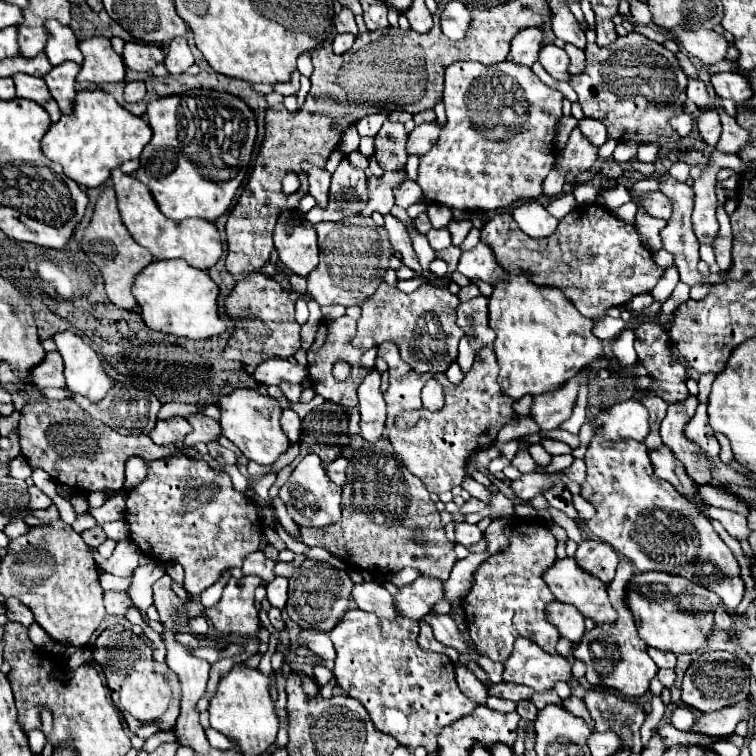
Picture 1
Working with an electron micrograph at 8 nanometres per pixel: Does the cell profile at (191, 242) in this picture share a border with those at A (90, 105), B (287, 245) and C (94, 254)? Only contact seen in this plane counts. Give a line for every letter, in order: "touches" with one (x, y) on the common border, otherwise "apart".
A: touches (120, 170)
B: apart
C: touches (125, 225)

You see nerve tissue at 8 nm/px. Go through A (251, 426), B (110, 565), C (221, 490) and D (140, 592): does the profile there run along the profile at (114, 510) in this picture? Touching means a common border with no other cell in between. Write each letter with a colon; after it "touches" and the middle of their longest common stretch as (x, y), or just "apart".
A: apart
B: apart
C: touches (124, 504)
D: apart

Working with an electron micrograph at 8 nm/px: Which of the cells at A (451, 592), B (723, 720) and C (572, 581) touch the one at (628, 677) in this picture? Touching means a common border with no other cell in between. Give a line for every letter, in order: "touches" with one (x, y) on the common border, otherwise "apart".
A: apart
B: apart
C: touches (611, 607)

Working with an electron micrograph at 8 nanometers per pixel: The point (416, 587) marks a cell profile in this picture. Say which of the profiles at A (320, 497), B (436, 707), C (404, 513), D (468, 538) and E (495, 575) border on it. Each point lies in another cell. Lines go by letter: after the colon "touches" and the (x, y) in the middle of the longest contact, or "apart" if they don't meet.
A: apart
B: touches (409, 618)
C: touches (432, 577)
D: apart
E: apart

